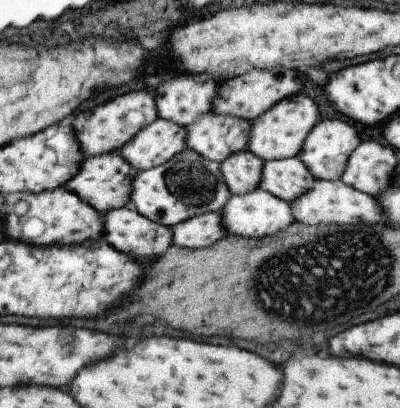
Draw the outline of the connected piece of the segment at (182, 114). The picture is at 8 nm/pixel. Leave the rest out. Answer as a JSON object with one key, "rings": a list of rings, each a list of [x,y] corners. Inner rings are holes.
{"rings":[[[182,75],[162,83],[153,96],[159,117],[181,126],[194,123],[213,111],[218,86],[214,79],[204,79],[204,75]]]}

